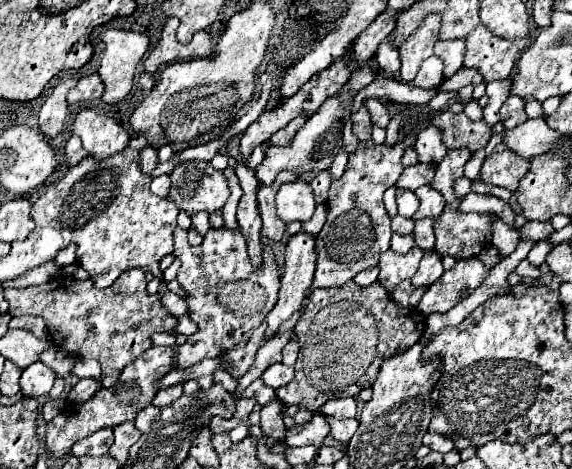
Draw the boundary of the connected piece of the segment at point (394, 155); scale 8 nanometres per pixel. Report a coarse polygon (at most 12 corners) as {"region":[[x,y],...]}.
{"region":[[359,143],[327,197],[317,287],[375,267],[393,231],[383,193],[403,149]]}

